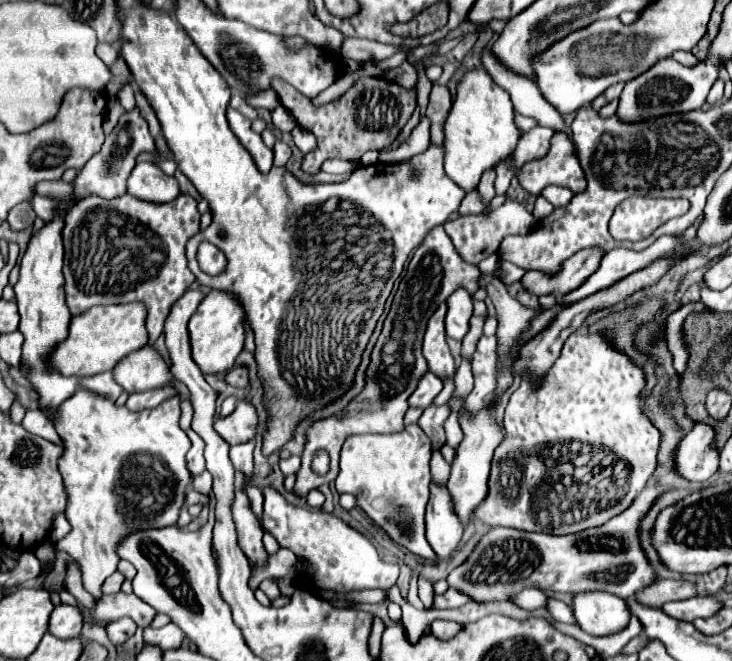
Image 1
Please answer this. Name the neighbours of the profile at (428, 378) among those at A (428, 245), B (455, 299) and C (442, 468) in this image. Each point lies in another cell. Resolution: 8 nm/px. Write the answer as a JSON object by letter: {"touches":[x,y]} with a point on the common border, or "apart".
{"A":{"touches":[415,387]},"B":"apart","C":"apart"}

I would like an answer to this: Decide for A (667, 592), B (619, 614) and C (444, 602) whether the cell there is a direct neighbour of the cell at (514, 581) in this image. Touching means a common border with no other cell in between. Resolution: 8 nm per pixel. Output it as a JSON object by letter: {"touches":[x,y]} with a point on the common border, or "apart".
{"A":{"touches":[643,587]},"B":{"touches":[600,590]},"C":{"touches":[461,592]}}

